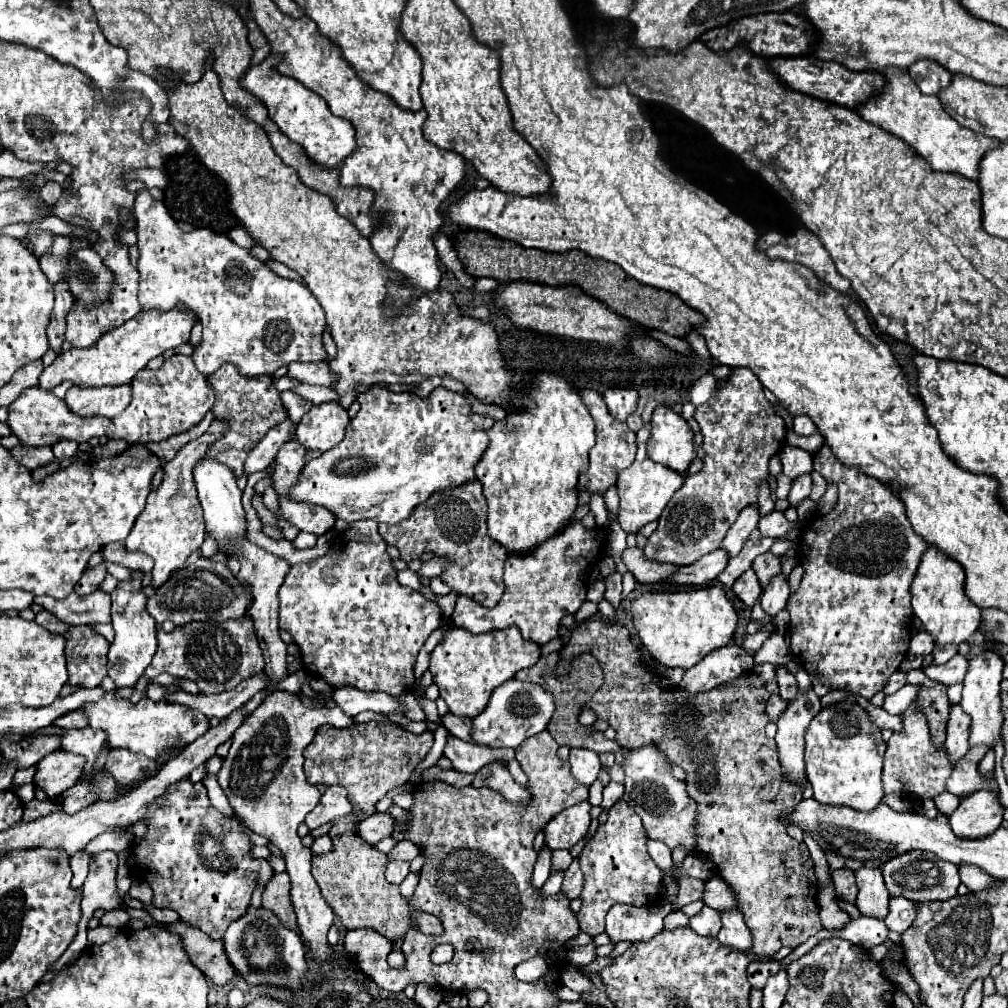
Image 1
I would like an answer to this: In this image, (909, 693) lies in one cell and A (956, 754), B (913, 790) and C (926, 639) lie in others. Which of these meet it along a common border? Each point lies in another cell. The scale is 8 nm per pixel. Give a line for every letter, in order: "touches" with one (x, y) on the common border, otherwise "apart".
A: apart
B: touches (906, 707)
C: apart

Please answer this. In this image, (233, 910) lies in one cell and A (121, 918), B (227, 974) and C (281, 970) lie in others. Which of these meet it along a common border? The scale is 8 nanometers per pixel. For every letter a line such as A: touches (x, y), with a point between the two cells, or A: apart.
A: apart
B: touches (201, 930)
C: touches (233, 921)

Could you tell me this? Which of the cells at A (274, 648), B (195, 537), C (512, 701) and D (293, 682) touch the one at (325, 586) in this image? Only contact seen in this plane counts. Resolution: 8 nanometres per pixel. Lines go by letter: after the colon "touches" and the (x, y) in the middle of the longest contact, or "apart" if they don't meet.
A: touches (278, 597)
B: apart
C: apart
D: touches (307, 672)

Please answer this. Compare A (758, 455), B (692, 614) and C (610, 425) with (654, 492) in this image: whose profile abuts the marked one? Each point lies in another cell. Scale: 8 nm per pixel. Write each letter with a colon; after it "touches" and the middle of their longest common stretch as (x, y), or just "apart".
A: touches (671, 497)
B: apart
C: touches (631, 463)

